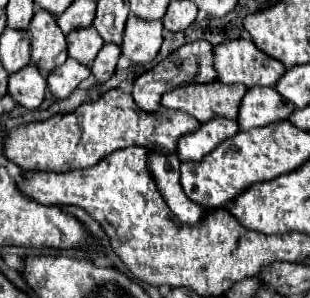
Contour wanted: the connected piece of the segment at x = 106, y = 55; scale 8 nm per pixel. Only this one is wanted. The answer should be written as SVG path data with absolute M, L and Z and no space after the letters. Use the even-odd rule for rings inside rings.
M104 45L100 49L94 63L90 65L90 71L92 71L92 75L96 77L98 83L104 83L112 77L114 67L118 63L118 57L120 57L120 47L118 45Z

